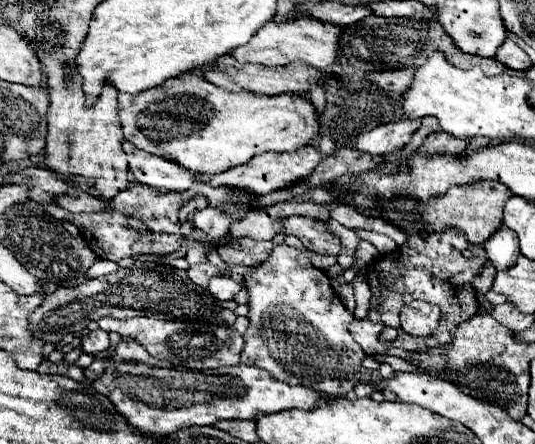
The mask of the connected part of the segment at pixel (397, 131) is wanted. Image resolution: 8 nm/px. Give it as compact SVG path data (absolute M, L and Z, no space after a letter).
M402 119L398 123L384 123L356 139L356 149L362 149L372 155L382 155L382 153L394 153L402 145L406 145L412 137L412 133L420 127L420 121L410 121Z

